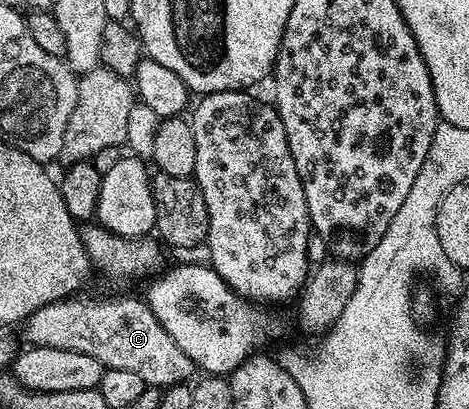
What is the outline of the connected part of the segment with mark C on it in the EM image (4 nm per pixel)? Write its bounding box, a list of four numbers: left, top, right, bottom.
[22,298,194,389]

